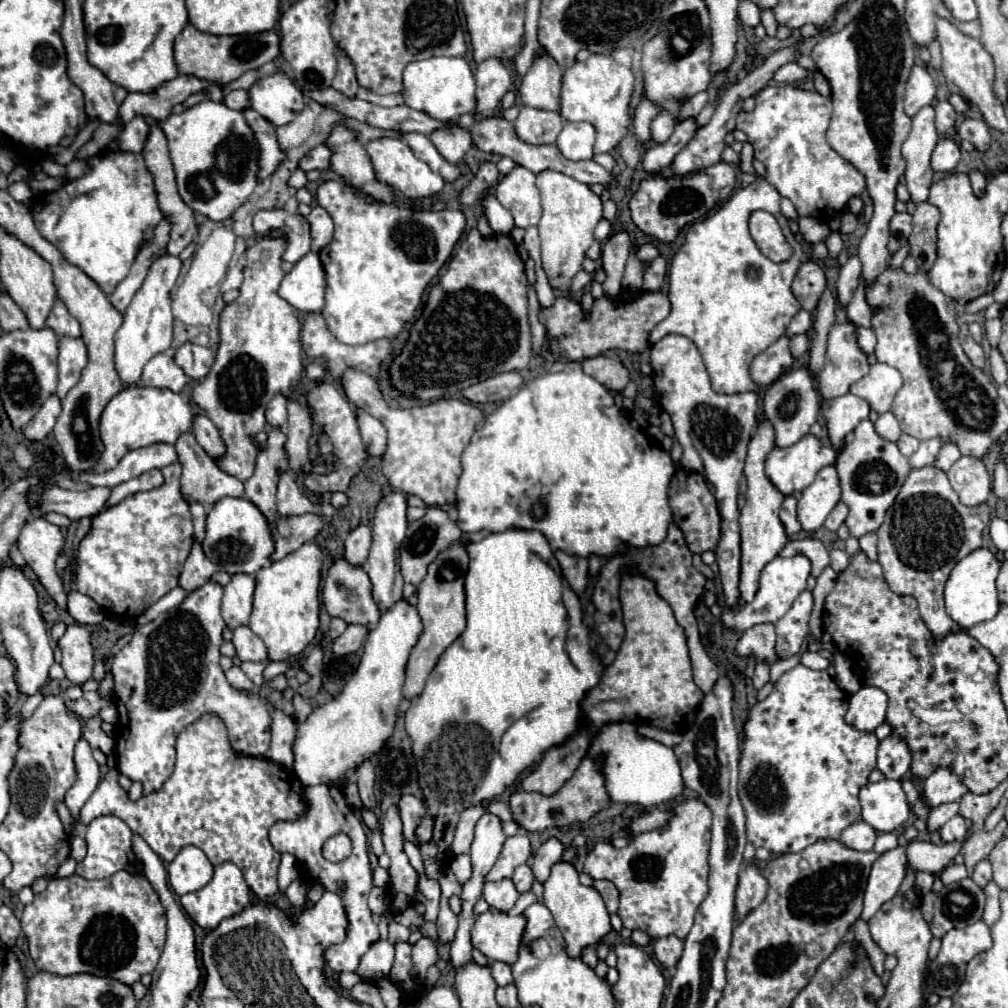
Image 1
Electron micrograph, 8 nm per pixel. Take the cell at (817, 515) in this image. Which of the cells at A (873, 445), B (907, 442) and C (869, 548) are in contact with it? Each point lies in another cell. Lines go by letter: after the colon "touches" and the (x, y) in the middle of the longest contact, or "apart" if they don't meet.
A: touches (838, 480)
B: apart
C: apart

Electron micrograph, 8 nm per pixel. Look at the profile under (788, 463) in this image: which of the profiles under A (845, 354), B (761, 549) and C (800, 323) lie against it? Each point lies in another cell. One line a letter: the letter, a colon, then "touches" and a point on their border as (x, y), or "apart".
A: apart
B: touches (767, 476)
C: apart

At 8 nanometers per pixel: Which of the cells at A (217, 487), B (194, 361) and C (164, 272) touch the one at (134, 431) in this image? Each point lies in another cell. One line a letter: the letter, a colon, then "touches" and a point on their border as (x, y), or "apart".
A: touches (181, 435)
B: apart
C: touches (131, 385)

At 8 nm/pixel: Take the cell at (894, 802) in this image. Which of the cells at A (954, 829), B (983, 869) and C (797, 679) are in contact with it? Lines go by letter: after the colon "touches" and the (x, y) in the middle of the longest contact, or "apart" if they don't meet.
A: apart
B: apart
C: touches (859, 801)

